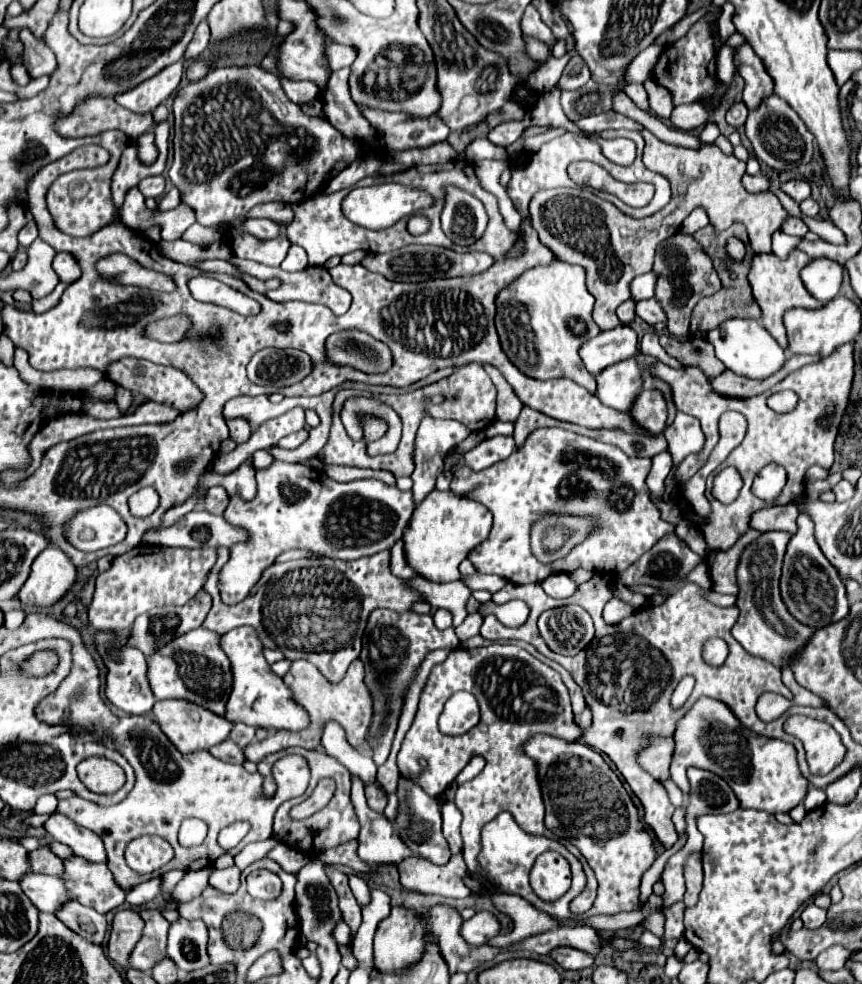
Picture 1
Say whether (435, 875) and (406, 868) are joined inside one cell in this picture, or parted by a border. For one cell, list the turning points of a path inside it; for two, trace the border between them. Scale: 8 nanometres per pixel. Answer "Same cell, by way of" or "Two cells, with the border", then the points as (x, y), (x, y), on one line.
Same cell, by way of (420, 870)

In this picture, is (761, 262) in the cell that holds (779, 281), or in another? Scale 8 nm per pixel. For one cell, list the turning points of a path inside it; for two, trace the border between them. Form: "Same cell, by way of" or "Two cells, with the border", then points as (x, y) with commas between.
Same cell, by way of (772, 269)

